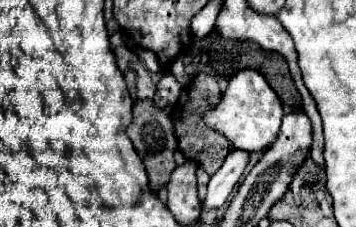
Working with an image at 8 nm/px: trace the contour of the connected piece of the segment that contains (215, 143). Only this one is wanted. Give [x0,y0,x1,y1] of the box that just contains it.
[171,73,229,175]

